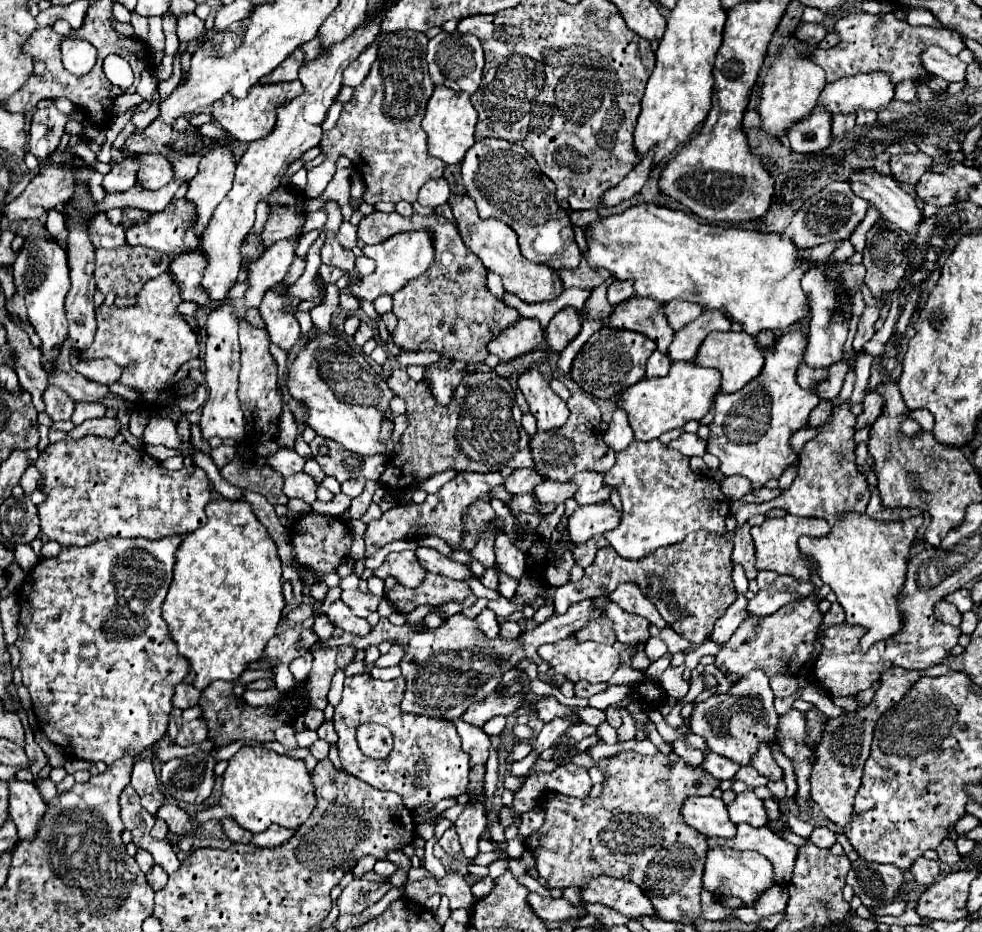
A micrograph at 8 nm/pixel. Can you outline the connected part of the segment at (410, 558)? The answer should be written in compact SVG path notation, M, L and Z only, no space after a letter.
M400 551L400 553L390 553L386 557L386 573L394 575L396 581L404 587L418 587L424 581L424 567L420 567L420 561L416 559L414 551Z

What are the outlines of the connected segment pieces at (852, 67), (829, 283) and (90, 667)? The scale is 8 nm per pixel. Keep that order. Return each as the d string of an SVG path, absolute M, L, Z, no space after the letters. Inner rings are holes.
M848 13L840 17L834 25L834 33L838 35L840 43L822 51L814 51L806 55L806 59L812 59L812 63L818 63L826 71L826 83L852 77L858 73L872 73L882 71L890 77L894 85L898 85L904 79L920 81L926 79L928 73L924 71L924 65L920 63L920 55L926 47L938 45L951 55L958 55L966 48L963 36L952 29L938 27L912 27L906 21L896 19L892 13Z
M826 261L824 265L812 267L802 277L802 289L810 299L810 333L808 333L808 349L804 361L812 367L828 367L842 359L842 347L848 337L848 323L852 319L852 295L864 283L864 265L852 265L848 261ZM840 287L844 291L844 301L840 299ZM840 313L844 323L836 323L834 317Z
M170 537L170 539L104 539L96 541L86 547L62 547L60 555L54 559L42 559L32 571L30 579L26 579L18 591L18 603L20 603L20 623L18 623L18 639L16 647L22 653L20 659L20 671L24 677L24 687L30 691L34 713L38 717L38 725L42 733L72 759L84 759L84 761L104 761L106 765L112 765L116 759L124 755L132 755L134 761L140 759L140 755L150 749L154 743L158 743L168 729L168 715L172 711L172 695L174 687L182 683L182 679L188 675L188 659L176 651L176 643L172 643L172 637L168 635L168 623L164 623L160 615L160 607L166 599L170 581L172 581L172 567L174 567L174 551L178 549L182 537Z

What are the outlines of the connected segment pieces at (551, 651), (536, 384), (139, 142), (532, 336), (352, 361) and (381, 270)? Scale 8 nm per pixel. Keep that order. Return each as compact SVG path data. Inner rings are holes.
M568 635L566 639L558 641L556 645L544 645L538 649L538 655L542 659L546 659L552 669L560 675L564 675L570 681L580 681L586 679L590 683L602 683L608 681L612 677L612 673L616 671L616 667L620 665L618 659L618 649L614 645L600 645L596 641L578 641L576 635Z
M530 369L528 373L520 375L518 387L530 405L530 413L538 421L538 429L548 431L548 429L562 427L566 423L568 413L570 413L566 401L562 401L550 389L548 381L538 369Z
M154 119L142 133L130 137L126 143L124 143L124 149L132 149L134 153L142 153L142 149L150 149L154 153L162 153L170 163L172 163L172 169L174 169L174 177L176 179L182 179L182 181L192 181L194 173L198 171L198 163L202 159L200 151L204 145L204 135L200 133L198 127L194 127L188 119L178 119L176 125L166 125L162 119Z
M520 319L500 337L492 339L488 343L488 351L498 355L500 361L510 361L514 357L520 357L524 353L538 349L542 341L544 341L544 331L540 323L534 319Z
M310 337L306 349L290 365L288 391L308 405L308 423L318 435L334 439L358 455L384 455L388 447L380 441L380 429L382 421L388 419L384 413L392 413L390 401L394 399L394 391L360 353L346 337Z
M428 229L392 235L384 243L366 245L362 251L366 257L372 257L376 261L376 271L368 277L362 277L356 285L350 285L350 287L356 297L368 299L368 301L374 301L382 293L394 295L402 285L406 285L410 279L420 277L434 263L434 243L432 243L432 235Z

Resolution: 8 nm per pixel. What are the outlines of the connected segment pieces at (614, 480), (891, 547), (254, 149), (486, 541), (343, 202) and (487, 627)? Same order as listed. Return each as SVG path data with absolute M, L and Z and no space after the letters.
M658 439L652 443L632 441L624 451L616 453L616 465L604 475L604 485L610 489L616 489L622 499L622 521L616 529L604 533L604 537L616 549L616 553L624 559L640 559L656 551L658 547L680 543L692 531L706 529L718 535L726 533L724 521L730 513L730 501L720 491L718 481L694 473L690 469L688 457L684 457L676 449L662 445Z
M846 513L844 519L838 519L832 531L826 537L820 539L810 539L810 537L800 537L798 545L804 555L814 559L818 565L818 575L826 585L832 587L832 591L838 597L838 603L846 611L846 623L848 625L860 625L864 627L864 635L860 637L860 649L868 651L874 643L882 639L890 639L892 635L900 633L904 627L904 617L898 607L898 595L900 589L904 589L906 581L906 567L908 567L908 557L910 549L914 547L916 533L922 525L922 517L912 517L906 521L874 521L868 515L858 515L858 513Z
M372 13L368 21L358 27L346 41L332 45L324 55L316 57L314 61L300 67L300 81L304 85L304 93L294 97L290 103L278 109L278 121L274 131L260 141L254 141L248 145L246 153L236 165L234 185L230 193L224 197L224 201L216 207L214 217L210 219L204 235L202 235L202 251L208 255L208 267L204 271L202 287L210 293L210 299L220 303L226 299L228 289L236 283L238 271L240 271L240 245L248 231L254 225L254 209L256 203L266 199L282 181L286 175L290 163L300 159L308 149L316 147L322 137L322 121L326 119L326 113L334 101L334 97L340 91L342 85L342 71L380 35L380 19L384 15Z
M494 531L482 533L478 545L472 549L472 557L478 559L480 563L484 563L486 567L492 567L492 563L494 563L494 551L492 551L492 545L494 545Z
M342 157L336 165L338 165L338 169L336 169L332 181L328 183L326 191L316 199L306 199L304 211L308 213L308 211L324 207L326 201L336 201L336 203L340 203L343 221L348 221L350 215L352 215L352 207L348 205L348 199L350 199L350 181L348 181L348 177L352 173L352 161Z
M482 609L482 613L476 617L478 629L486 635L486 637L496 637L498 635L498 621L492 609Z

